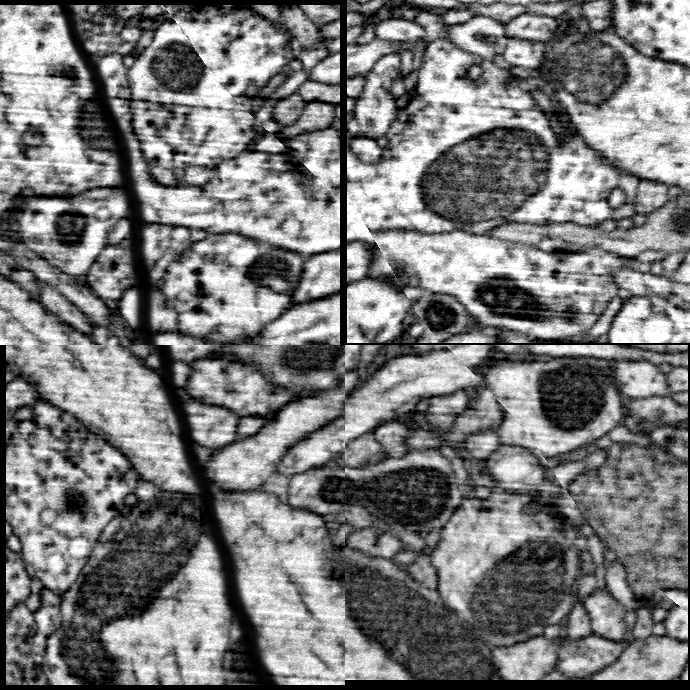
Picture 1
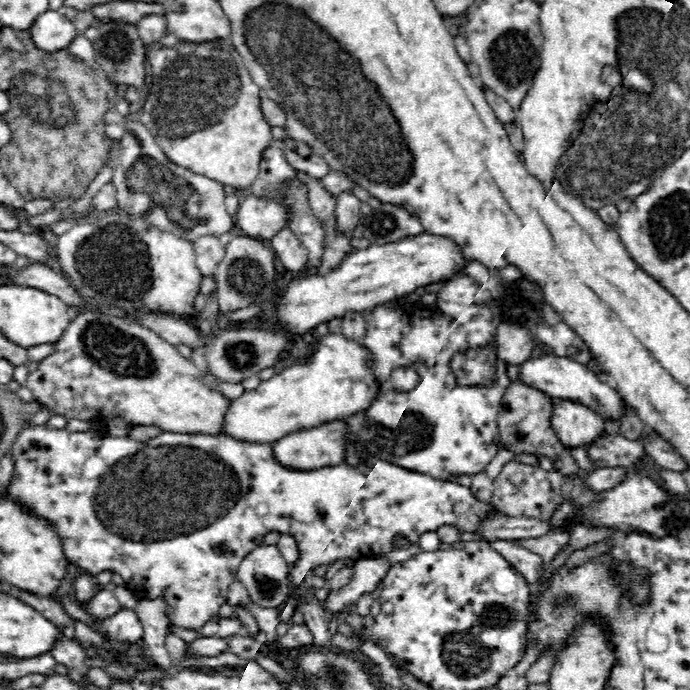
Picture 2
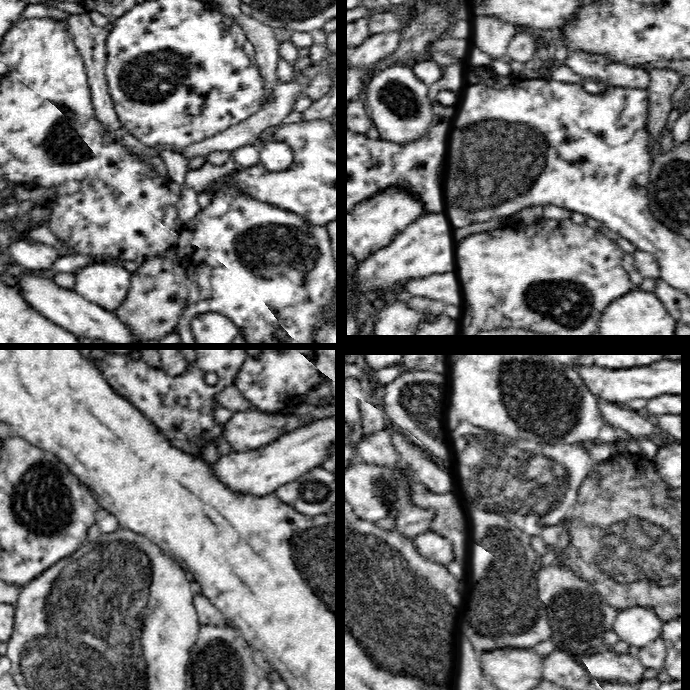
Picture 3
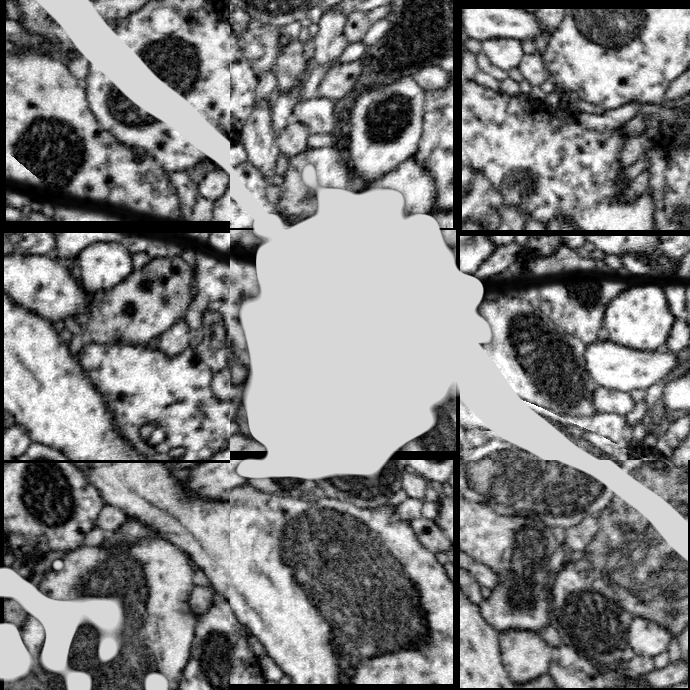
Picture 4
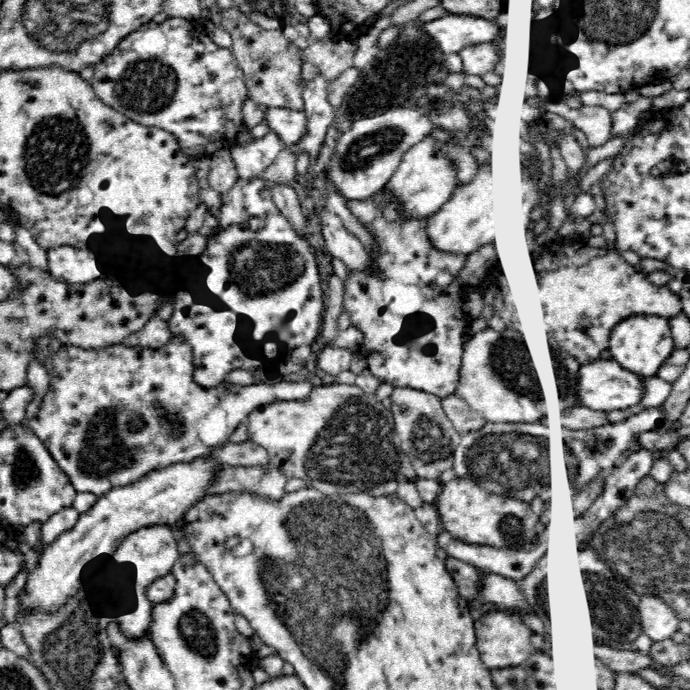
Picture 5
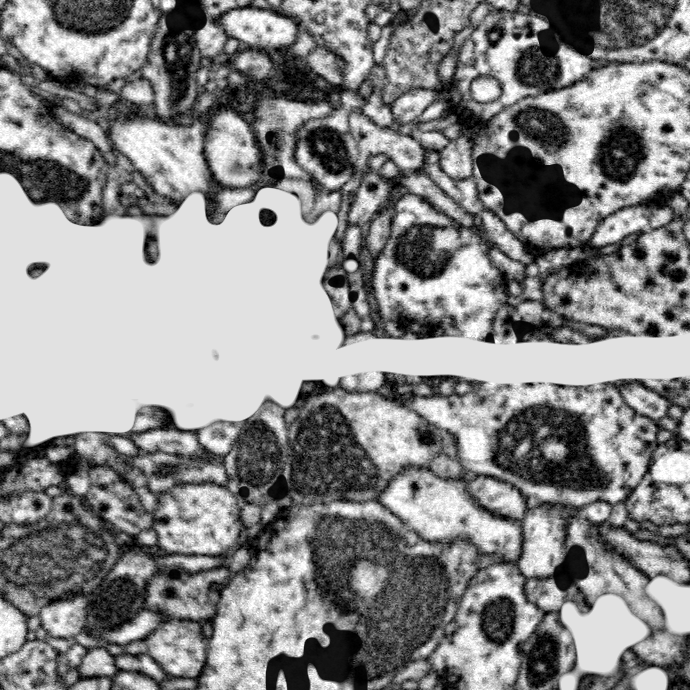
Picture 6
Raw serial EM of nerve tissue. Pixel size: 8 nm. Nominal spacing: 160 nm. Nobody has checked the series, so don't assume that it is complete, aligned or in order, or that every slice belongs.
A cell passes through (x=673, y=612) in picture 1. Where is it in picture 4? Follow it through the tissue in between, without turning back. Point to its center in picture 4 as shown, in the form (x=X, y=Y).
(x=646, y=639)

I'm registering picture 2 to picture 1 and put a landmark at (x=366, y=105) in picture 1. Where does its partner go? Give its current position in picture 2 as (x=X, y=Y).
(x=269, y=581)

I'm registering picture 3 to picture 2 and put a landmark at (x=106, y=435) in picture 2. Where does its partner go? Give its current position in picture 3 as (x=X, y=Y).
(x=545, y=213)

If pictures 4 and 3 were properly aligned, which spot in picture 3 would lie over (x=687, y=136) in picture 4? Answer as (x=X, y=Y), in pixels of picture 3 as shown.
(x=680, y=108)

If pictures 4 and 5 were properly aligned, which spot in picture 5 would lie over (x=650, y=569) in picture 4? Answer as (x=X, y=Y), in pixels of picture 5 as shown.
(x=664, y=558)

